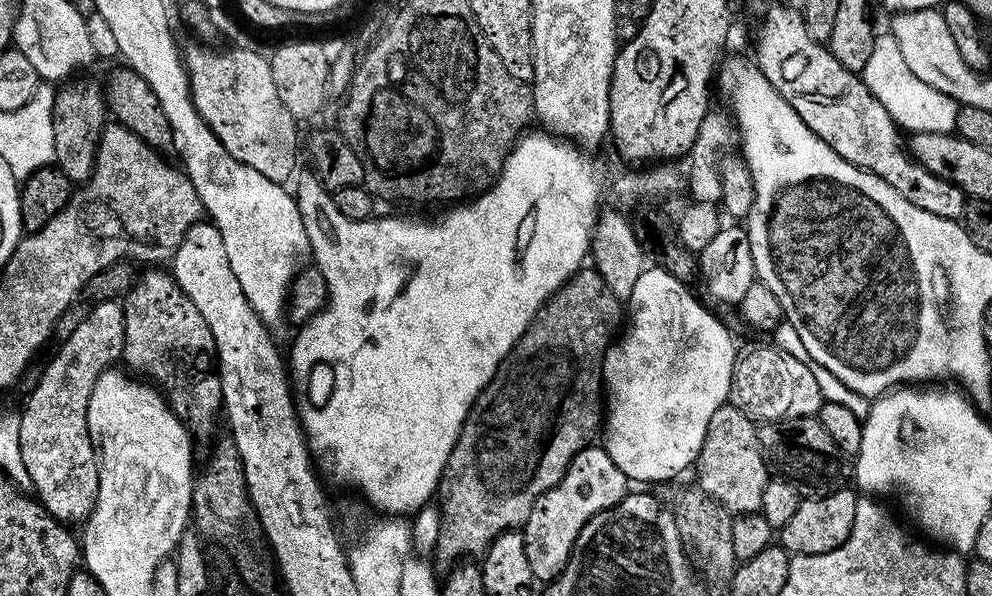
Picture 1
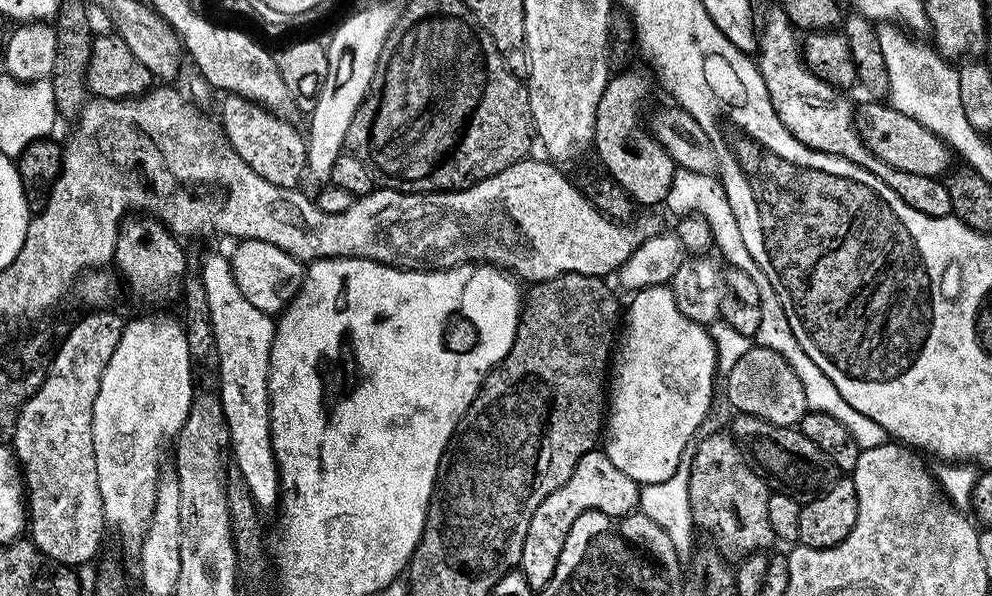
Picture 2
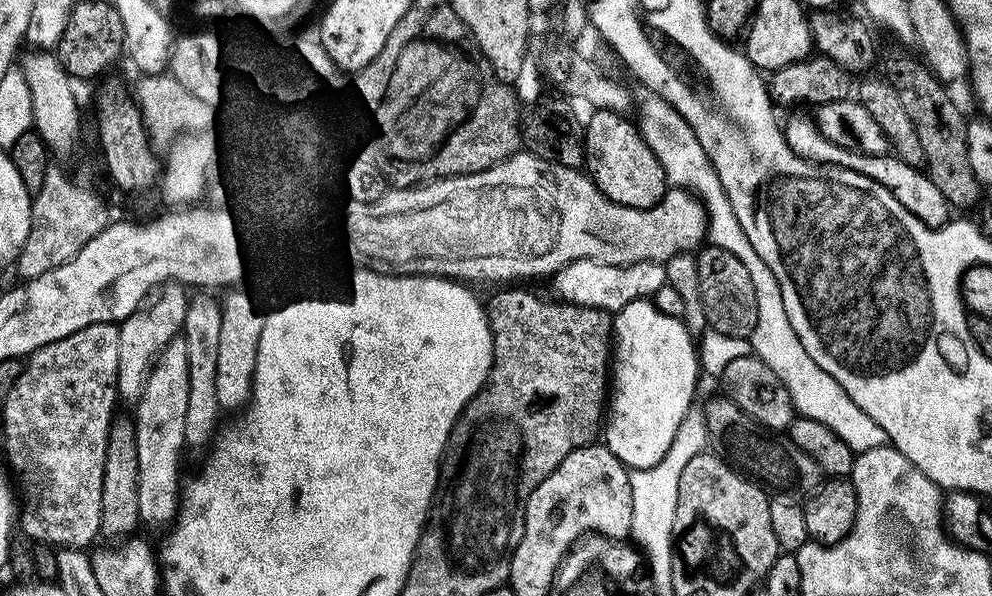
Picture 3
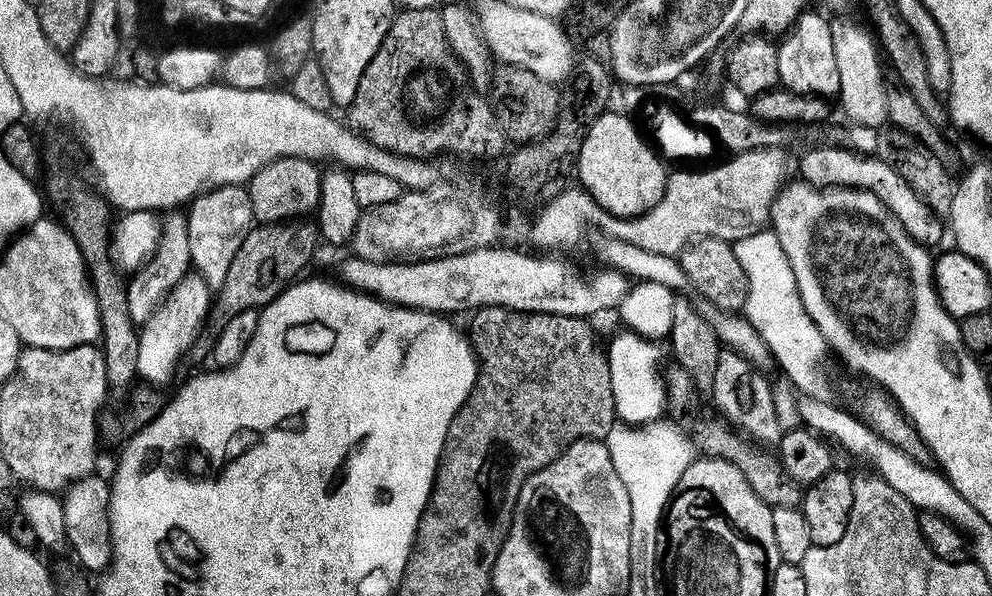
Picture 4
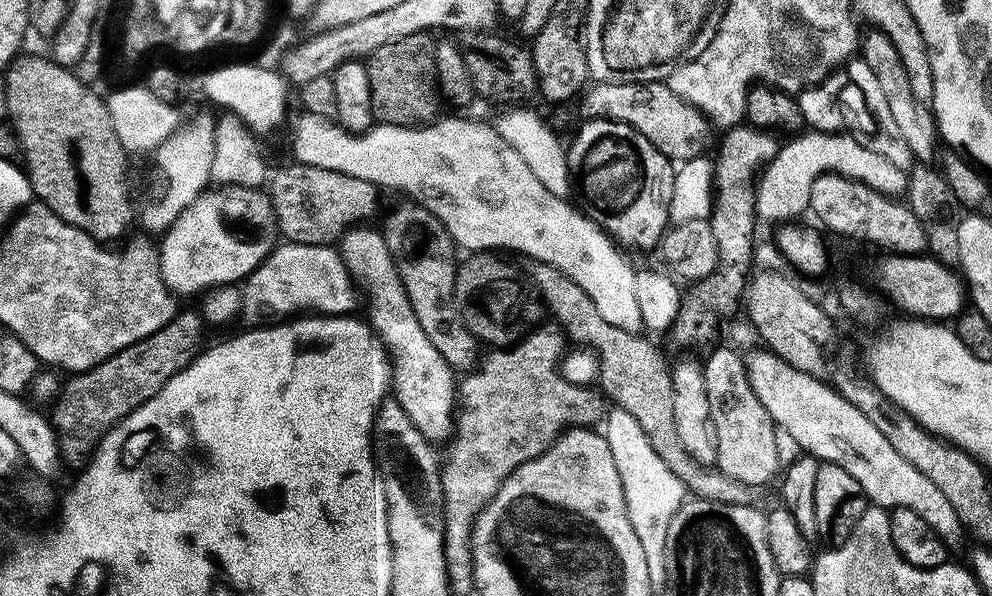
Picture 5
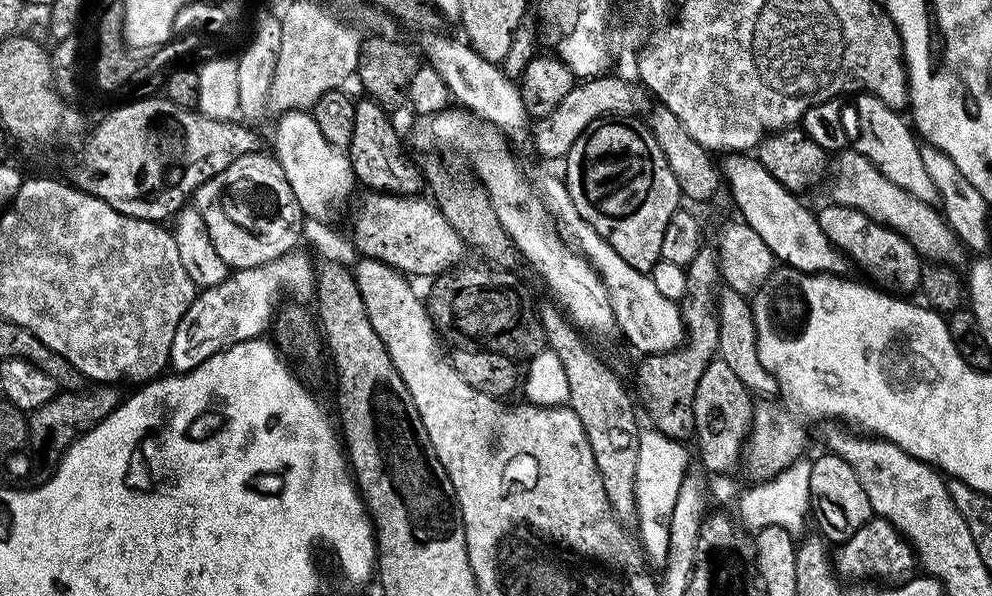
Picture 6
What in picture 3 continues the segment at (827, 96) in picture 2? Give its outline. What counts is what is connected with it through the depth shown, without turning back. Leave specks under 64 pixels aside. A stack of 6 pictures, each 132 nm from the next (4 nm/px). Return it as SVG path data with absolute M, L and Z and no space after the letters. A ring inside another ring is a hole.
M792 110L789 112L792 113L789 114L788 121L786 119L783 121L782 127L790 150L794 150L794 154L798 154L798 158L813 160L815 164L833 164L839 168L849 168L886 186L886 190L890 190L890 194L894 194L894 198L898 198L898 202L902 202L902 206L906 206L906 210L910 210L910 214L917 216L926 226L943 228L948 223L954 209L951 204L946 202L946 198L942 198L942 190L938 190L938 186L934 186L927 171L907 165L895 154L867 156L861 152L846 150L842 146L834 146L834 142L830 142L818 130L815 119L809 113L808 116L804 113L807 111Z

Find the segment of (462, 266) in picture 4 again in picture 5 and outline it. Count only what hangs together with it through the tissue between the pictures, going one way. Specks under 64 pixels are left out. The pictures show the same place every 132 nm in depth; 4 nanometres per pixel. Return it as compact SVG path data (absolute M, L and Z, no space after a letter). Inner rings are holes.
M289 241L282 242L279 243L276 247L273 247L267 259L265 259L263 263L261 263L259 267L257 267L255 271L251 273L251 275L245 277L245 280L243 281L241 287L241 292L243 294L243 306L241 308L241 317L243 318L243 320L245 319L247 321L246 322L247 325L258 326L265 322L270 322L273 320L284 320L307 312L313 312L321 315L334 315L334 316L351 315L356 310L354 309L356 306L356 291L358 290L355 281L352 279L349 272L346 270L345 263L342 262L339 251L335 247L326 244L306 245L302 243L294 243Z

